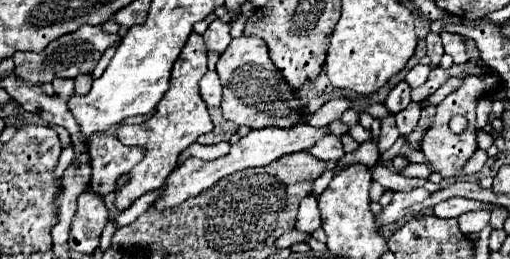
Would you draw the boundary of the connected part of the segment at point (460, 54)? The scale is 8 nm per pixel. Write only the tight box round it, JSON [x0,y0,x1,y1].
[441,31,469,63]

